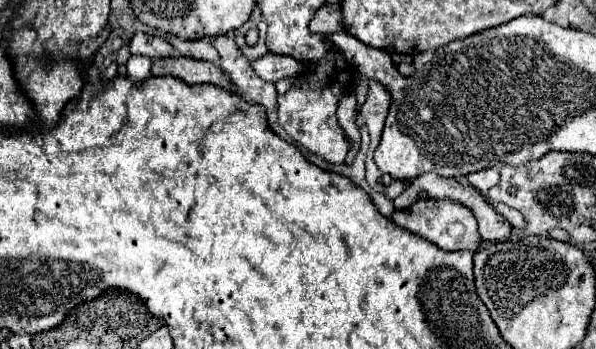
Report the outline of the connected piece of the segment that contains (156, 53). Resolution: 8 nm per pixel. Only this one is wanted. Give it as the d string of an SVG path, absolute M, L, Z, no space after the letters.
M136 32L134 38L130 40L130 54L132 56L148 56L148 58L164 58L164 56L172 56L174 48L158 36Z

